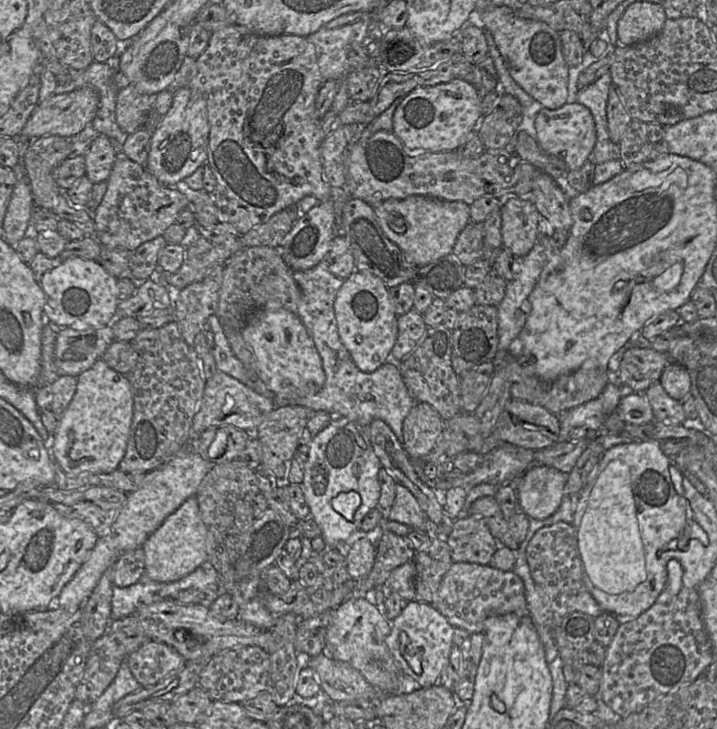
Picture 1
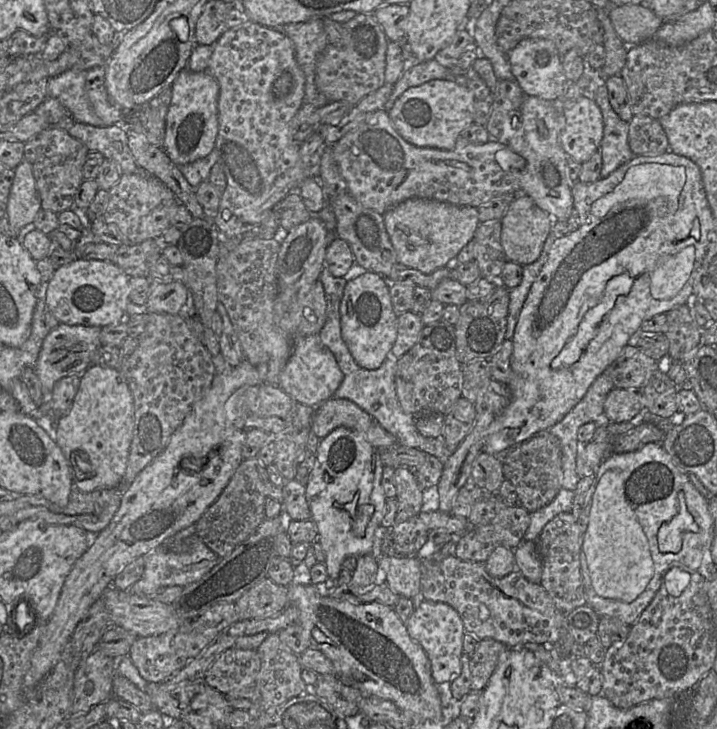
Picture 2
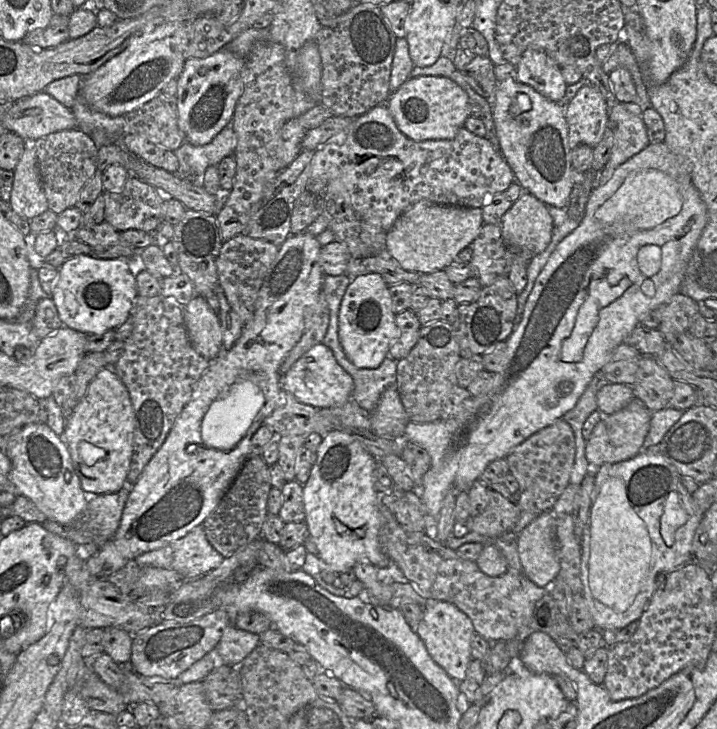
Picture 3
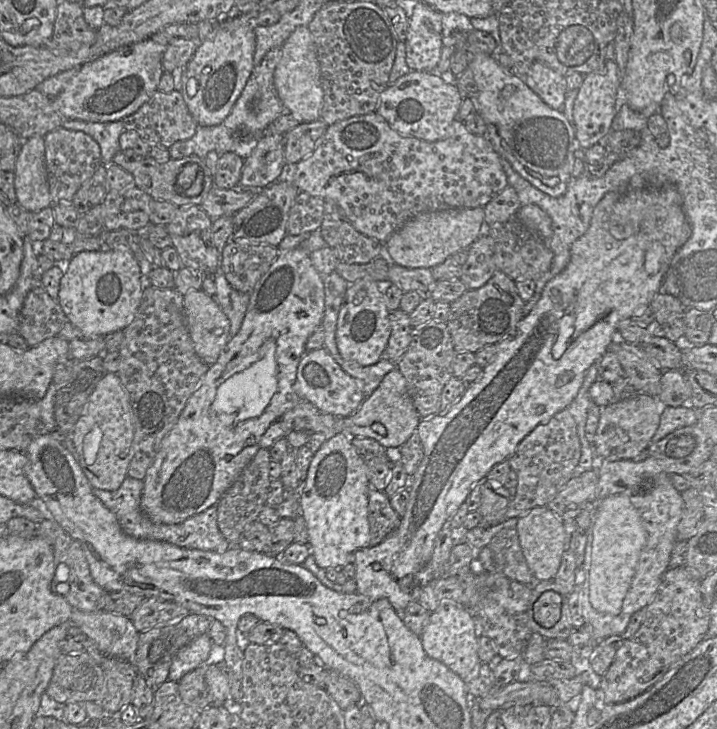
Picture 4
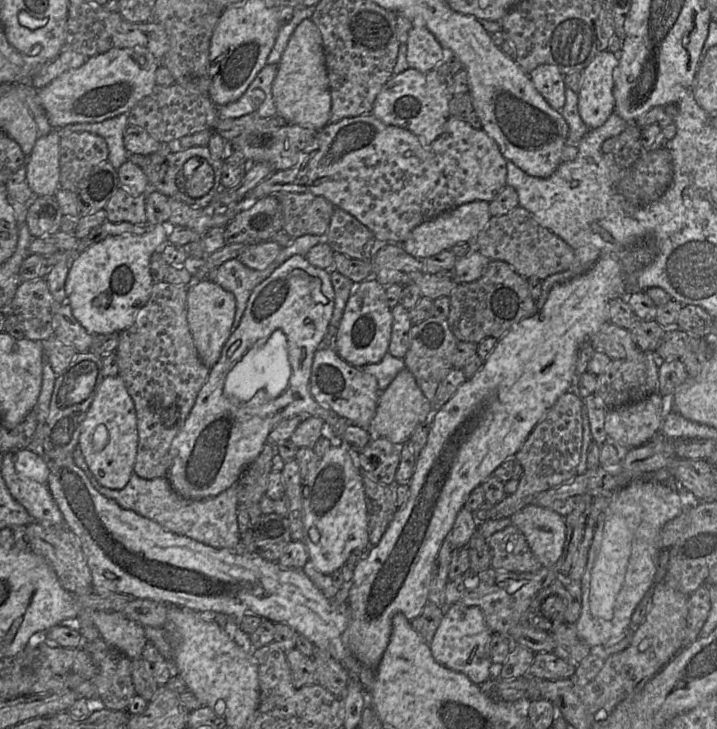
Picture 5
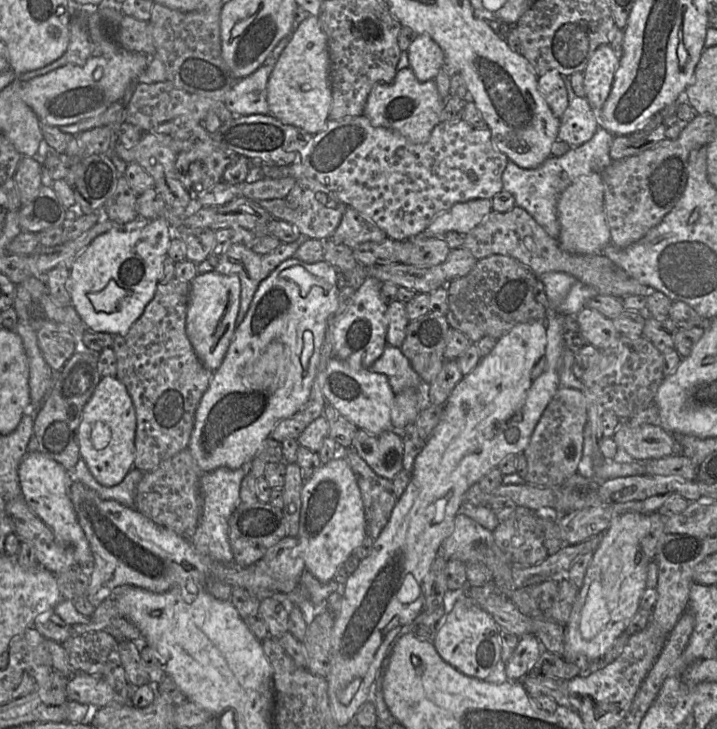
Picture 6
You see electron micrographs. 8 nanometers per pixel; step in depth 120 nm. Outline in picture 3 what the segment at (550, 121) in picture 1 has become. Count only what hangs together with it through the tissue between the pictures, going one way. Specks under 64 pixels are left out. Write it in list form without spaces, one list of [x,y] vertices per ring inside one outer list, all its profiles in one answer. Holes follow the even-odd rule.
[[[588,83],[567,104],[565,117],[570,149],[581,144],[594,148],[607,129],[607,104],[600,91]]]

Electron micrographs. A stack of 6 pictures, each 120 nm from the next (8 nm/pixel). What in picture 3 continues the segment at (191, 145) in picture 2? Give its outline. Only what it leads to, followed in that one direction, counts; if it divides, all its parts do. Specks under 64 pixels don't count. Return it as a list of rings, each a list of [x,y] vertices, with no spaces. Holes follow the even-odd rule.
[[[221,48],[210,56],[189,58],[177,78],[178,127],[185,140],[193,145],[208,144],[231,122],[235,104],[241,93],[241,76],[245,58]]]

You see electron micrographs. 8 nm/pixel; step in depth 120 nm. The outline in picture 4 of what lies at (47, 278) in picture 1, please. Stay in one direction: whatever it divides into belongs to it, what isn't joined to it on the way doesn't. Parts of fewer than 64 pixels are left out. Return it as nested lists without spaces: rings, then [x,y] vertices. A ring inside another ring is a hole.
[[[129,248],[74,254],[63,274],[58,303],[66,318],[84,335],[123,330],[134,319],[142,297],[140,267]]]

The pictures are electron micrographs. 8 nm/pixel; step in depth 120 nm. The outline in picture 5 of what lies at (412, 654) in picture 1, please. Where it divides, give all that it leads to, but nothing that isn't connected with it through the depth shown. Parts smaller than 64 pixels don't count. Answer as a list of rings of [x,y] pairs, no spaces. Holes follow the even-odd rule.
[[[456,602],[444,609],[444,615],[429,646],[439,664],[465,674],[473,683],[480,685],[491,677],[491,636],[492,632],[480,608]]]

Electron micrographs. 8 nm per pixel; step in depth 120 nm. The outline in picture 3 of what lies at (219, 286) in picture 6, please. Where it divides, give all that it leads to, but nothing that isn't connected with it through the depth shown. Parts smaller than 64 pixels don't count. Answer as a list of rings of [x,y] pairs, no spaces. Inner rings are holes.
[[[194,295],[184,309],[184,321],[194,350],[209,361],[223,350],[219,316],[211,309],[207,299]]]

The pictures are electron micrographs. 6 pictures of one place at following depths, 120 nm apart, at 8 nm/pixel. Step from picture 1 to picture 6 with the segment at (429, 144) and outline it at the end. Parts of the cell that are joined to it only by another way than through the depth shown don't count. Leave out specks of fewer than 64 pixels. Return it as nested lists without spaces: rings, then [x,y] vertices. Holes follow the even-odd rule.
[[[412,68],[397,71],[390,83],[377,84],[370,92],[364,114],[374,126],[382,126],[402,134],[414,144],[424,144],[433,129],[441,122],[445,100],[441,97],[434,79],[420,82]]]

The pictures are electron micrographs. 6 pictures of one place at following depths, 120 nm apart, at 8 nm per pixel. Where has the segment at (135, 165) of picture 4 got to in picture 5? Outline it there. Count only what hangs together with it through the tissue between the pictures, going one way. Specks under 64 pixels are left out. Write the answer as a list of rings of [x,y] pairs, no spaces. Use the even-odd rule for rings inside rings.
[[[161,143],[161,147],[155,153],[145,155],[146,166],[141,169],[148,178],[149,188],[156,190],[169,199],[176,199],[197,208],[205,208],[213,197],[219,192],[221,174],[224,159],[214,158],[208,146],[194,146],[177,152],[167,153],[167,143]],[[193,157],[201,157],[207,161],[214,172],[212,188],[199,198],[191,198],[181,191],[176,184],[177,174],[185,162]]]

